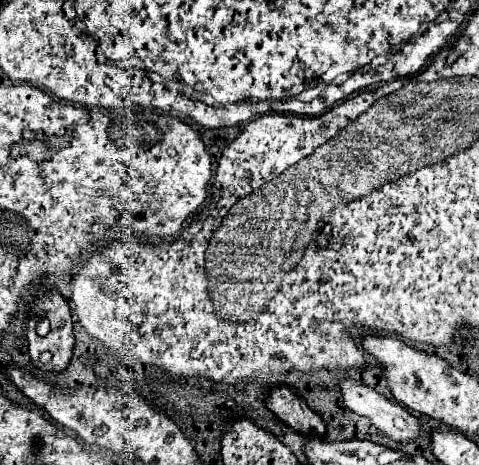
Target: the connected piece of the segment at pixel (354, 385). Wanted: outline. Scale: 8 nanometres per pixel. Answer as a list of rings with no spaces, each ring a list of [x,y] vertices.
[[[342,380],[340,388],[344,394],[344,404],[352,412],[368,416],[372,424],[386,436],[390,436],[394,442],[418,440],[418,430],[422,428],[422,424],[406,408],[396,402],[390,402],[376,390],[354,380]]]

